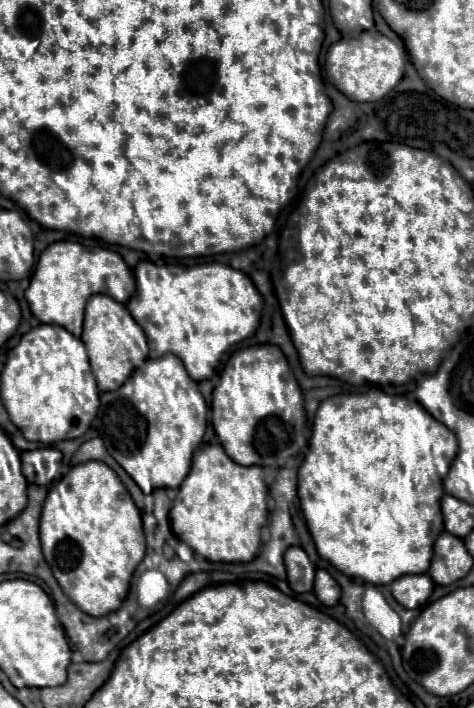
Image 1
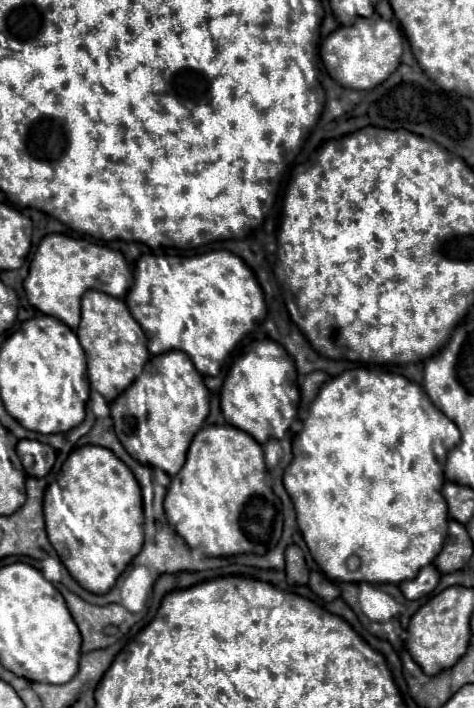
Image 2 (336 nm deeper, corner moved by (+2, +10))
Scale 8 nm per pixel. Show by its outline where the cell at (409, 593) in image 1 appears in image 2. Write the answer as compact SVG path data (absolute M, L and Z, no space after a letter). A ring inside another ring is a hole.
M426 565L426 569L420 569L418 577L400 583L400 589L406 599L422 599L436 589L438 581L440 581L438 569L434 569L434 565Z

